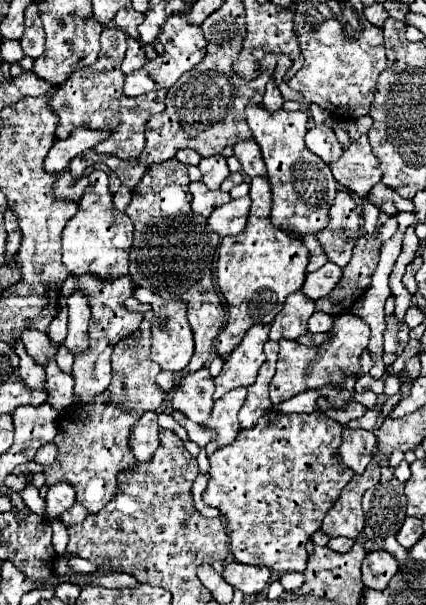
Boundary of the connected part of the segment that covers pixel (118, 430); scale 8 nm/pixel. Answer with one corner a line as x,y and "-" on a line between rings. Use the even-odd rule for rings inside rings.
143,320
141,328
137,328
131,336
127,336
125,340
119,340
113,346
113,354
111,354
111,364
113,364
113,380
109,384
109,388
97,396
95,404
87,410
85,420
79,422
69,422
69,412
65,414
65,418
61,418
57,422
57,436
55,436
55,444
59,448
59,456
51,466
45,466
45,478
47,484
57,484
57,482
69,482
75,492
77,492
77,502
89,512
99,512
115,494
117,494
117,476
129,468
135,468
137,460
129,450
129,434
133,424
151,408
159,408
165,400
165,394
161,392
161,388
157,386
155,378
161,372
159,366
149,358
149,348
151,348
151,322

